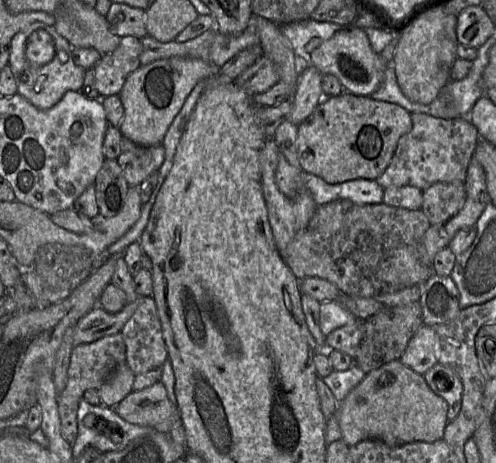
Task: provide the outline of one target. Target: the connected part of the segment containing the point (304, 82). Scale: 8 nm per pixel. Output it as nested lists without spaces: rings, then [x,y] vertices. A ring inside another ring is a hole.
[[[305,65],[297,79],[292,97],[292,109],[286,120],[300,125],[313,112],[323,99],[321,88],[322,74],[311,65]]]

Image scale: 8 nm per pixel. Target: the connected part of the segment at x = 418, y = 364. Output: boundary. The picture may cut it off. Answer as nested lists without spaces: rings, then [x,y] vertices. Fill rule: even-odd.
[[[421,326],[399,359],[418,374],[425,374],[438,363],[437,334],[430,326]]]

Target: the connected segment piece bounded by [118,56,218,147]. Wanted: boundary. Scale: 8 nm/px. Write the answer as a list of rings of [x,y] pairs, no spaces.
[[[173,56],[140,65],[130,73],[119,93],[124,114],[119,125],[123,137],[144,146],[161,144],[170,124],[182,108],[194,86],[210,77],[215,67],[210,61],[199,58]]]

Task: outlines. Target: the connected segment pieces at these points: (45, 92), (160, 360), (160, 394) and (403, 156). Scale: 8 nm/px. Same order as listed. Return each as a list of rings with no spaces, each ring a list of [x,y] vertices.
[[[42,22],[29,24],[12,37],[8,65],[17,83],[17,93],[40,110],[47,110],[54,106],[67,91],[80,91],[86,72],[84,68],[73,62],[68,41],[57,33],[54,26]]]
[[[152,296],[140,298],[138,308],[120,332],[126,347],[125,363],[135,375],[161,367],[168,358],[155,300]]]
[[[159,381],[130,392],[114,410],[131,424],[148,426],[163,433],[168,433],[180,418],[177,406],[168,399],[166,389]]]
[[[411,113],[412,128],[402,135],[386,170],[376,178],[382,188],[413,186],[421,191],[444,182],[463,182],[473,157],[479,133],[467,118],[441,119]]]

